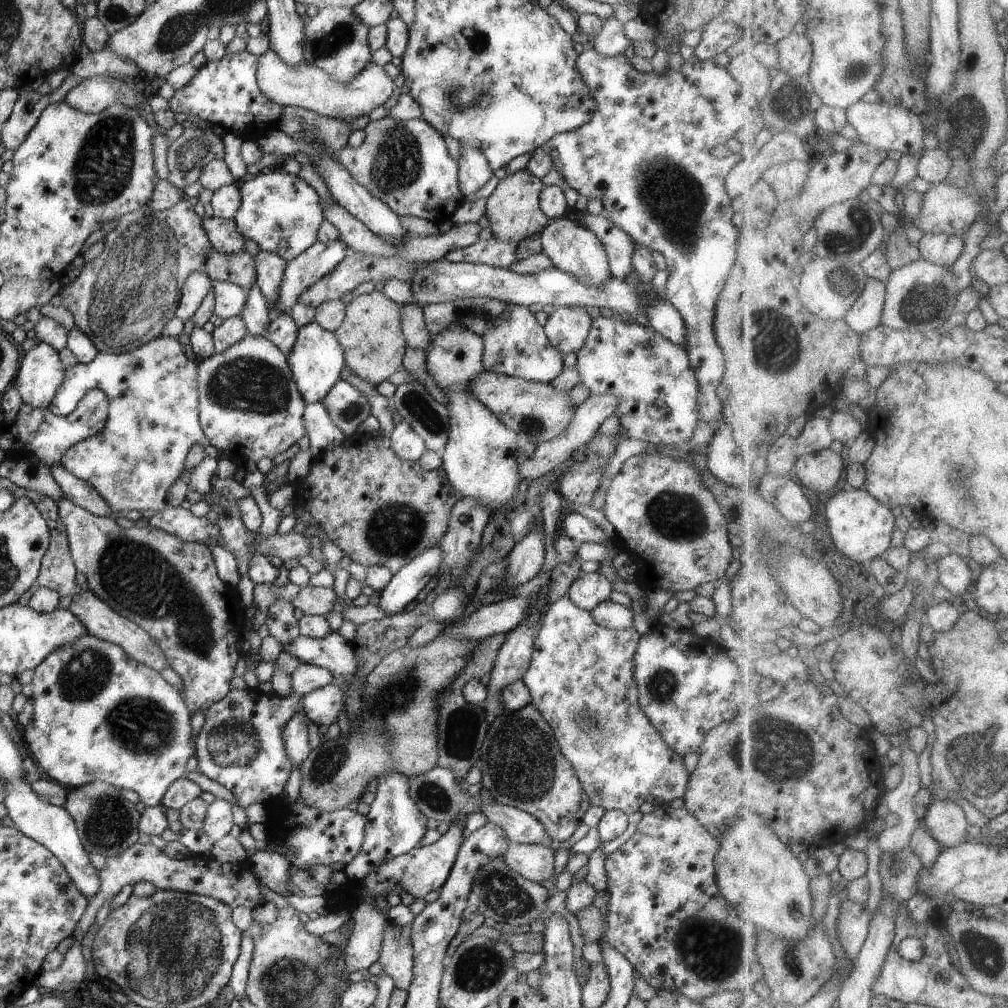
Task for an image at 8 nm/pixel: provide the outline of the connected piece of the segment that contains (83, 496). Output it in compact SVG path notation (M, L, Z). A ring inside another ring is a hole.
M61 465L49 468L52 477L56 480L62 490L64 497L68 498L72 504L98 517L108 517L112 513L110 506L99 496L91 485L76 478Z

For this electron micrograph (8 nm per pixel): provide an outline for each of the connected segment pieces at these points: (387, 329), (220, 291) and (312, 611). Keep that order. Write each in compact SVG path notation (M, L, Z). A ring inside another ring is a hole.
M384 292L362 294L346 305L344 322L333 333L344 350L346 369L374 386L403 367L407 344L400 320L402 310Z
M216 281L214 283L215 308L217 317L227 320L240 315L248 300L248 290L240 286L226 282Z
M313 583L305 585L290 604L300 609L304 615L327 615L337 609L336 592L333 588L315 587Z

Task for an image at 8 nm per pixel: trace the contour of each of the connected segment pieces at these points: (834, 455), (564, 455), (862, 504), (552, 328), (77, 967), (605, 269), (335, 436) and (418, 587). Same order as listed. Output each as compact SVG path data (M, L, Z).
M834 450L799 458L796 473L804 486L818 494L832 493L840 484L849 461Z
M606 394L604 396L591 395L583 404L576 406L574 418L566 426L566 430L562 434L558 434L556 438L541 443L538 447L533 447L530 451L530 458L518 466L520 481L540 478L570 459L576 450L584 448L596 436L601 424L614 413L614 410L616 410L616 396L612 396L612 394L610 396L606 396Z
M847 487L833 496L826 507L828 525L834 544L840 548L840 556L861 562L872 562L887 555L892 548L892 538L896 530L896 514L886 503L881 502L867 487Z
M560 306L543 327L546 338L562 355L578 353L586 343L592 318L585 307Z
M73 940L64 955L64 962L56 970L41 970L36 976L35 987L49 988L54 993L64 993L76 989L86 978L86 960L80 942Z
M570 213L565 217L551 221L541 231L538 238L543 254L550 258L553 267L562 270L562 272L574 274L580 282L584 282L588 286L598 286L600 282L613 276L610 272L608 256L602 247L602 242L598 240L598 236L592 230L588 230L586 226L582 226Z
M322 402L307 405L303 420L306 435L310 440L310 451L314 458L320 456L322 452L332 450L334 446L342 444L346 438L344 432L332 422L332 418Z
M432 546L408 562L379 593L378 608L386 614L402 612L416 603L417 595L440 572L440 548Z

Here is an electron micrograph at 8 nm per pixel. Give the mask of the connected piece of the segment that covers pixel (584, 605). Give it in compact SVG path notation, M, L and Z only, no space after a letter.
M597 571L590 574L581 573L570 586L567 596L575 606L590 612L600 602L609 600L612 592L613 584Z

